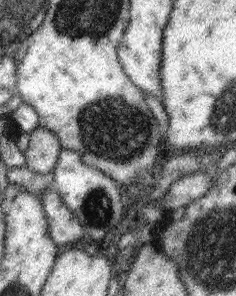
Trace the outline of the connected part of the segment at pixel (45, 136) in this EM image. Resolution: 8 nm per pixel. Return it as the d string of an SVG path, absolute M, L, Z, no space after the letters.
M36 126L29 132L28 149L26 156L26 168L36 174L47 174L54 170L62 147L58 136L43 127Z

